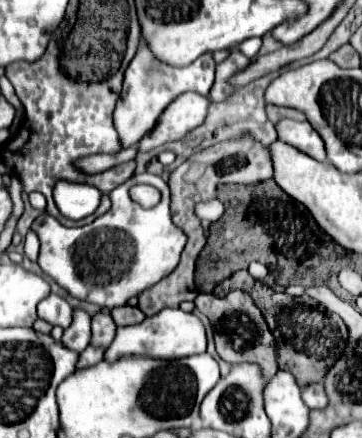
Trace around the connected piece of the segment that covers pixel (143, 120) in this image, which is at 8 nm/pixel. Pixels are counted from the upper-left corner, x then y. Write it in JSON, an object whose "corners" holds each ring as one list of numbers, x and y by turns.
{"corners":[[141,43,137,55,133,57,133,61,125,71,123,89,113,111,113,123,119,133,119,141,123,141,123,149,139,143,139,139,155,127,163,109,181,93,195,91,199,95,209,95,209,89,213,87,213,77,215,77,215,61,209,53,201,55,187,67,169,67,165,63,159,63,147,49,147,45]]}

